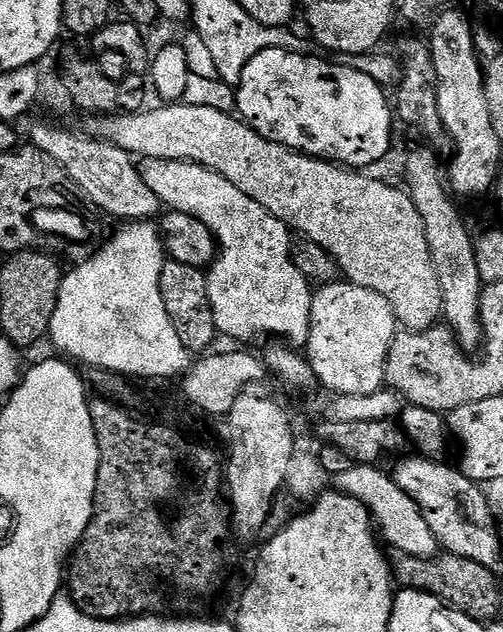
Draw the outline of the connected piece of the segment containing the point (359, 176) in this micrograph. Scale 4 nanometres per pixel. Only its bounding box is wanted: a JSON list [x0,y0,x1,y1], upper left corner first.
[88,103,443,331]

